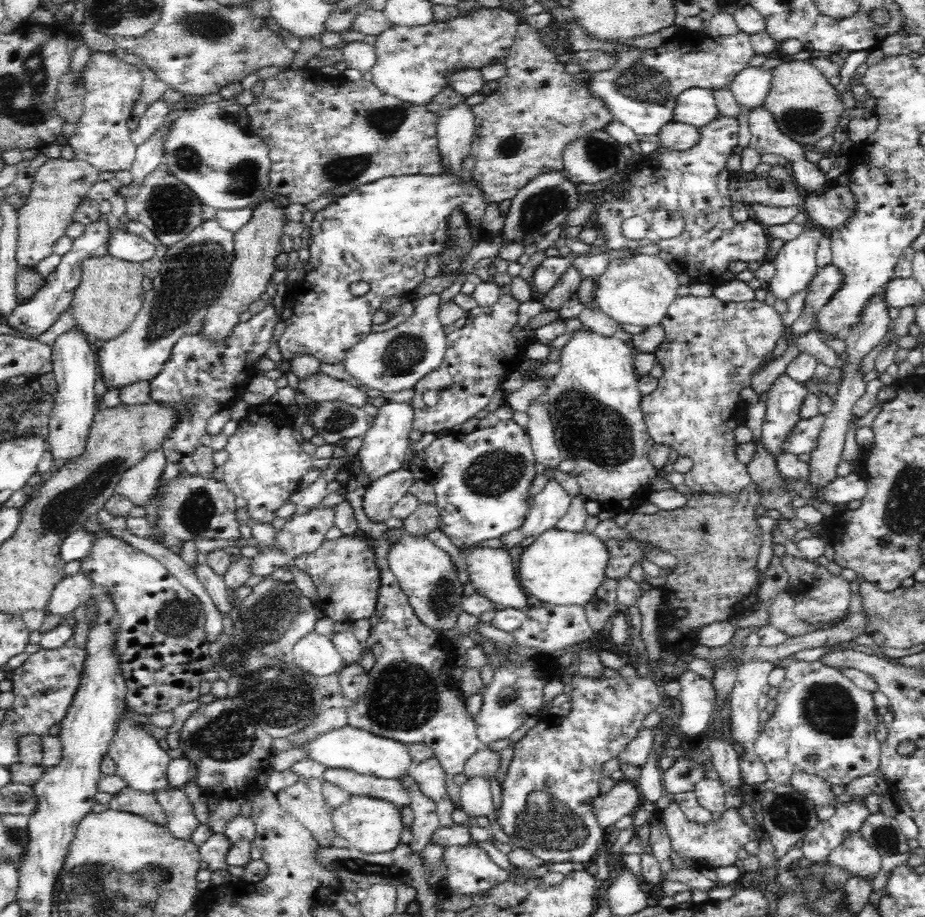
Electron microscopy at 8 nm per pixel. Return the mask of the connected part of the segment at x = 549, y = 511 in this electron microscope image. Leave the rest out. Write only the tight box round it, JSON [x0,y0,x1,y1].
[500,478,571,551]

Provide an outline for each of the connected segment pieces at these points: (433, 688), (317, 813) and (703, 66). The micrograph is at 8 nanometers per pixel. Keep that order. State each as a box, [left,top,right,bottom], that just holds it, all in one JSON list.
[[345,473,484,774],[277,777,337,847],[589,31,757,135]]

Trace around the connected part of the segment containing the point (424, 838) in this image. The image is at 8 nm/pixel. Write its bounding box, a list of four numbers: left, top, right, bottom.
[400,774,441,852]

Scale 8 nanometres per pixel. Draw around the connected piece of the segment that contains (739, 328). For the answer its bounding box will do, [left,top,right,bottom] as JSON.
[641,295,843,494]

